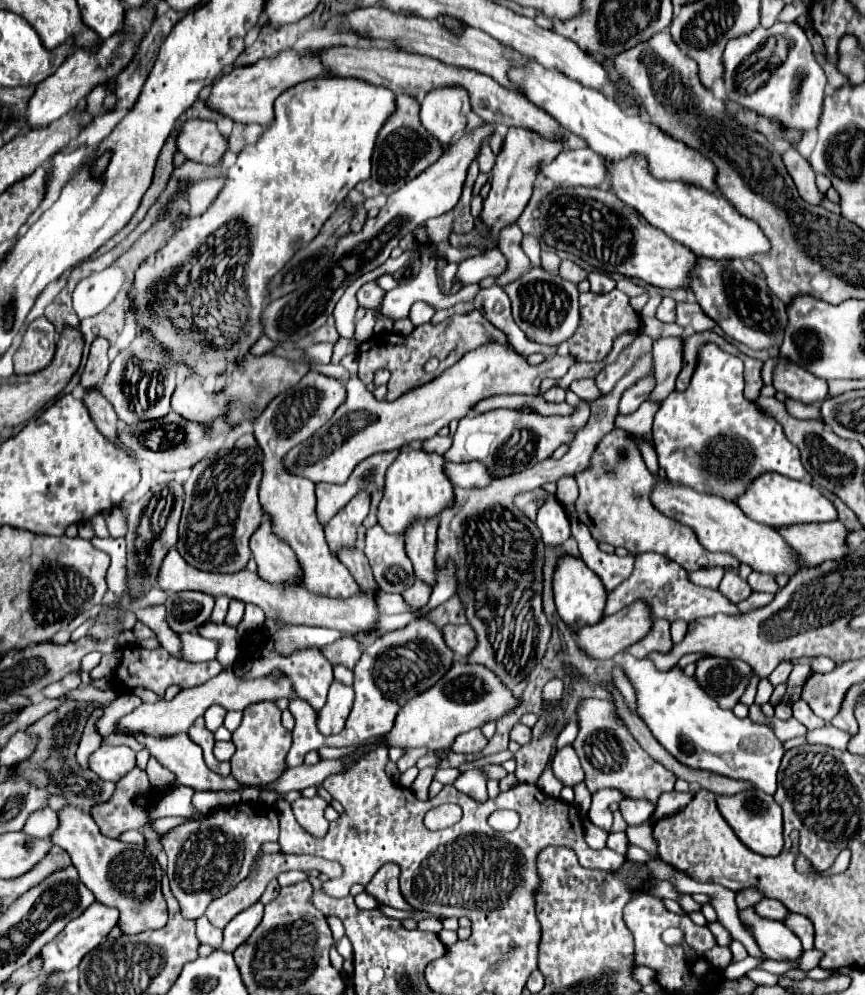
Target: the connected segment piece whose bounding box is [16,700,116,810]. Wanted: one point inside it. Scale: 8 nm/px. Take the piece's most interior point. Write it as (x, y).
(54, 767)

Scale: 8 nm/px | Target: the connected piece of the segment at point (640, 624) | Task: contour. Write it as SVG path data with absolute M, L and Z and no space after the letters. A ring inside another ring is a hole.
M636 602L612 616L604 616L592 626L578 628L576 644L590 658L608 660L644 638L650 626L652 620L648 620L648 608Z

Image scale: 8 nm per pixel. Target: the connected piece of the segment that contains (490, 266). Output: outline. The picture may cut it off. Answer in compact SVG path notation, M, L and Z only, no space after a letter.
M488 250L482 256L472 256L460 262L456 278L464 284L478 284L486 276L500 276L500 250Z

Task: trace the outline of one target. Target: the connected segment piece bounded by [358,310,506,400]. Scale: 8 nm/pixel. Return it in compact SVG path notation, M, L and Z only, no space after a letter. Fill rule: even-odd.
M472 310L470 314L456 314L448 320L444 320L442 324L416 326L416 330L410 336L402 336L402 334L396 334L396 332L376 334L368 340L368 344L364 342L358 348L358 364L360 364L358 376L364 384L370 384L372 376L378 368L388 368L392 376L388 380L386 400L396 400L404 392L430 382L436 374L442 374L446 368L454 366L466 352L478 348L480 344L486 344L488 340L496 340L496 342L504 344L506 336L496 326L492 326L478 310ZM430 358L440 360L440 368L436 370L436 374L426 374L424 372L424 364Z

